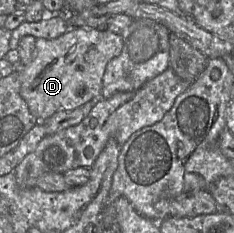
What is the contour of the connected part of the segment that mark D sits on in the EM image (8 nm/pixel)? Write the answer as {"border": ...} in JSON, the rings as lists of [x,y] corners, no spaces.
{"border":[[[71,28],[55,39],[36,38],[33,59],[19,66],[20,95],[30,113],[44,122],[59,111],[73,110],[101,98],[107,64],[123,50],[119,34],[97,28]]]}

